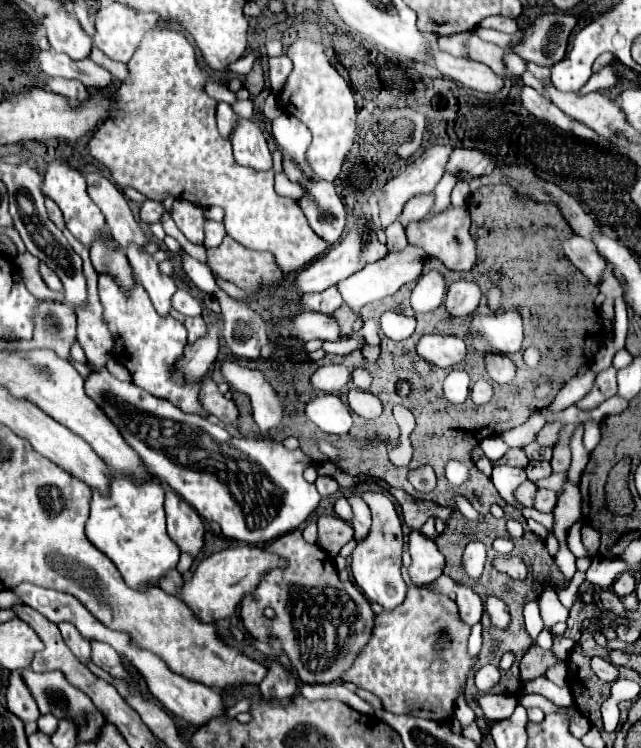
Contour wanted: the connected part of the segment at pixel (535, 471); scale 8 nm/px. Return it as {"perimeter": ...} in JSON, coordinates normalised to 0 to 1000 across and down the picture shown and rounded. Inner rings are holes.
{"perimeter":[[[828,616],[821,624],[821,632],[824,642],[839,644],[839,642],[849,642],[852,636],[861,634],[861,624],[855,616]]]}

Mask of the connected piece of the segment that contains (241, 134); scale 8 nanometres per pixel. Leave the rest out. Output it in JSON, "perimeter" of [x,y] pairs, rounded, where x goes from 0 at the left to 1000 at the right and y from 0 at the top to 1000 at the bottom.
{"perimeter":[[[371,158],[359,193],[365,198],[365,211],[378,222],[390,222],[396,227],[415,229],[424,225],[424,206],[418,201],[415,184],[399,163],[390,158]]]}

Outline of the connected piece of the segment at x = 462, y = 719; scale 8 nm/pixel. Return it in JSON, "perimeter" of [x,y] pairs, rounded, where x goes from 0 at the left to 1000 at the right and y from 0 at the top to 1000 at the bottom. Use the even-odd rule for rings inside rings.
{"perimeter":[[[721,928],[721,930],[715,933],[715,939],[711,939],[708,960],[718,965],[718,971],[721,971],[721,973],[727,973],[727,971],[733,971],[733,968],[739,968],[739,965],[743,965],[743,957],[739,957],[736,947],[730,947],[730,941],[724,939],[724,928]]]}

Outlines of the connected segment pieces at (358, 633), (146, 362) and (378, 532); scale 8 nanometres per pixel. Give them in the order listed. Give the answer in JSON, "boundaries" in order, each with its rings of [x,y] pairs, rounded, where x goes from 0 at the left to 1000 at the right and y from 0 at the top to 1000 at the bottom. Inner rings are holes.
{"boundaries":[[[[456,709],[412,730],[412,738],[446,749],[446,759],[418,762],[396,791],[381,797],[374,807],[378,832],[387,848],[402,858],[434,856],[449,874],[468,909],[477,914],[515,914],[543,896],[555,872],[574,858],[583,818],[577,805],[549,778],[527,773],[518,746],[471,719],[471,709]],[[424,813],[427,826],[415,826],[412,816]]],[[[153,366],[153,393],[156,393],[156,406],[159,406],[159,412],[162,412],[162,422],[159,422],[159,425],[162,425],[168,441],[172,441],[172,447],[175,447],[175,452],[178,452],[178,476],[200,492],[200,497],[203,497],[203,503],[206,503],[206,511],[209,511],[212,516],[225,519],[228,524],[234,524],[234,527],[243,529],[243,532],[256,532],[256,535],[275,540],[281,548],[287,548],[287,551],[293,551],[293,553],[309,553],[309,556],[315,556],[315,559],[324,559],[328,553],[324,553],[324,548],[318,545],[318,540],[315,540],[315,535],[312,535],[312,521],[315,521],[315,513],[318,513],[321,508],[331,508],[331,500],[324,497],[324,500],[318,500],[318,503],[309,505],[309,508],[293,508],[290,503],[281,503],[281,500],[278,500],[275,484],[284,479],[287,463],[293,460],[293,455],[290,455],[290,439],[287,439],[284,430],[271,428],[268,422],[250,422],[250,420],[237,412],[237,404],[231,401],[231,393],[228,393],[228,388],[222,385],[222,380],[218,380],[215,374],[209,374],[209,377],[212,377],[212,380],[206,382],[206,388],[193,393],[175,369],[168,369],[168,366],[165,366],[165,369],[162,369],[162,366]]],[[[571,658],[565,660],[568,671],[580,682],[580,711],[568,725],[559,725],[555,735],[549,738],[549,770],[559,786],[568,791],[568,797],[577,805],[593,807],[599,816],[612,816],[624,810],[633,799],[633,778],[624,767],[624,749],[627,749],[627,727],[630,727],[630,714],[627,714],[627,698],[618,687],[615,671],[608,668],[605,660],[599,658]]]]}

